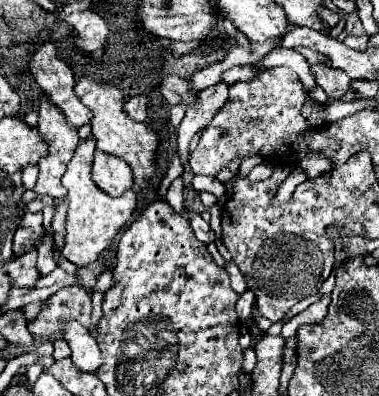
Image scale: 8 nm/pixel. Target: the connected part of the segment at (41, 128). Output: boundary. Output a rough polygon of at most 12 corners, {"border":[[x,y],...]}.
{"border":[[47,94],[39,98],[39,136],[47,154],[37,162],[35,194],[63,198],[61,176],[79,142]]}

